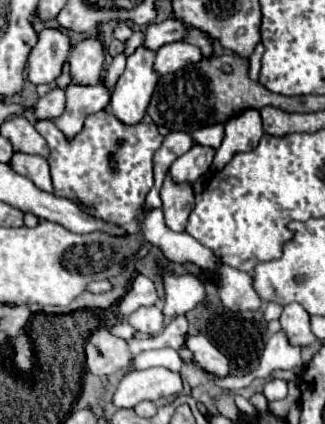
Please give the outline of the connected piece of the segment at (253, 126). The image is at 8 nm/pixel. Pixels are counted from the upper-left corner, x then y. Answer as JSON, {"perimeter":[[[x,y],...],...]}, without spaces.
{"perimeter":[[[253,109],[243,111],[237,119],[231,119],[225,125],[225,139],[215,153],[213,167],[223,169],[233,159],[233,155],[255,149],[261,137],[263,137],[263,125],[261,125],[259,111]]]}

